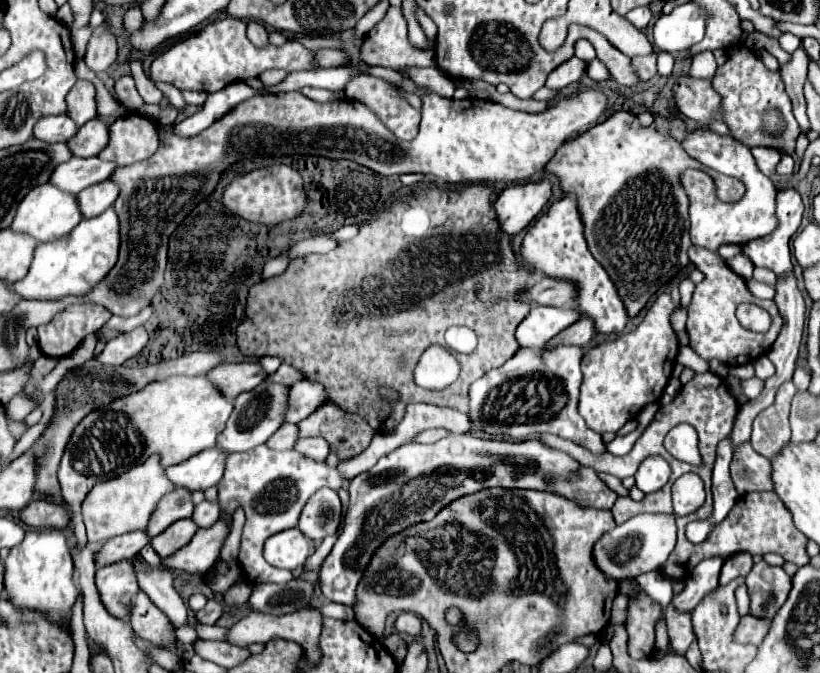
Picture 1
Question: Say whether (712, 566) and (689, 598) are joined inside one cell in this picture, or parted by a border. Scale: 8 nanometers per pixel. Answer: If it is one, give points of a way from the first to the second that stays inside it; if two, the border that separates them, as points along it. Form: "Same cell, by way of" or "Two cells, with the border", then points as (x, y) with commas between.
Same cell, by way of (701, 585)

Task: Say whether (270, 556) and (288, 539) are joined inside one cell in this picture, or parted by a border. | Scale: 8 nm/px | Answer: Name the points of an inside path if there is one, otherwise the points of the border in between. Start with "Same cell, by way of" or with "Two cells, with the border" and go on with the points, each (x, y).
Same cell, by way of (272, 546)

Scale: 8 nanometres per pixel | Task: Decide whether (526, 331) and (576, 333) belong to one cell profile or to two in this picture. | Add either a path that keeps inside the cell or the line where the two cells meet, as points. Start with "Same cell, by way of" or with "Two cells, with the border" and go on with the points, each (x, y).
Two cells, with the border (543, 349), (557, 334), (560, 334), (565, 328), (577, 322), (582, 315)

